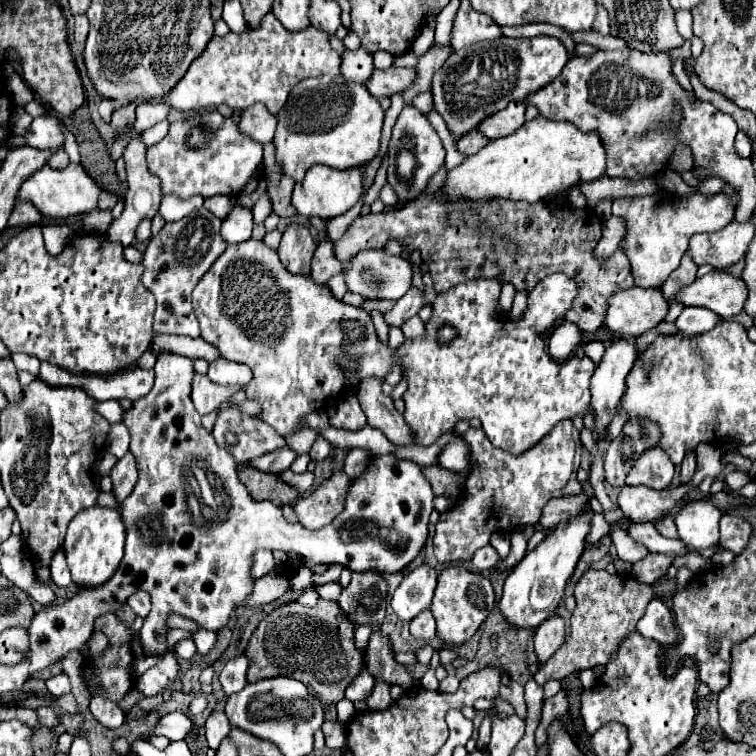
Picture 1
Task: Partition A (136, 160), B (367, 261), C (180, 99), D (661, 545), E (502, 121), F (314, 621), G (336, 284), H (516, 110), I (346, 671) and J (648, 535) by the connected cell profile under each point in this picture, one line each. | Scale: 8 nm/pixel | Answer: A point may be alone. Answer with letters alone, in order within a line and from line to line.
A
B
C
D J
E H
F I
G

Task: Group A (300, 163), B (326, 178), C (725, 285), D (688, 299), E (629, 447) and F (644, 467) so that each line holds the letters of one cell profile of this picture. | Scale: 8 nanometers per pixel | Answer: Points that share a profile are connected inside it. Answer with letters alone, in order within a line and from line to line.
A
B
C D
E
F

